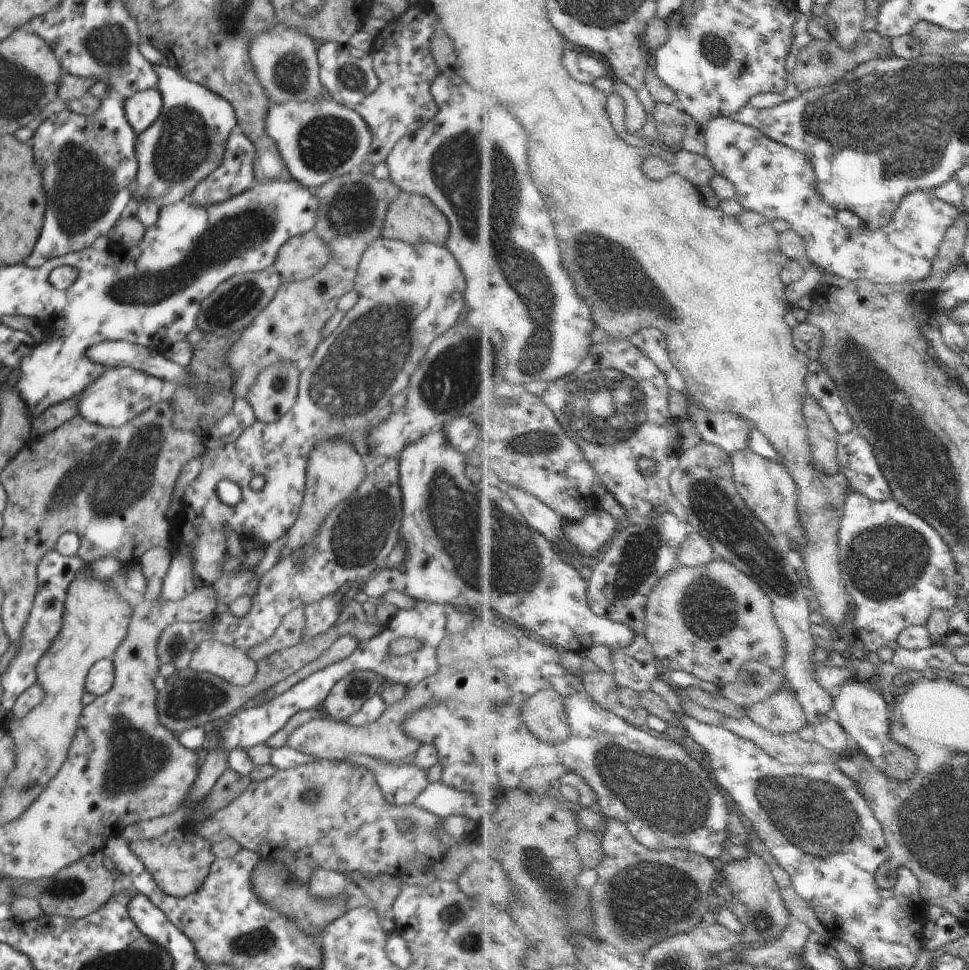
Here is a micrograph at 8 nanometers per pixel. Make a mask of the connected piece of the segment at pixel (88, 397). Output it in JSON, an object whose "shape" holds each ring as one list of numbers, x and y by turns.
{"shape":[[130,367,107,368,77,398,77,412,88,422,102,427,122,427,135,416,158,403,164,381]]}

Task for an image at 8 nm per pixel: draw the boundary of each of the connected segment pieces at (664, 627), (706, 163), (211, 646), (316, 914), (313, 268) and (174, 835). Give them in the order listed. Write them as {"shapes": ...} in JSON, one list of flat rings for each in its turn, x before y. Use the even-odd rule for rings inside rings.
{"shapes":[[[716,556,713,563,706,566,699,567,678,567,668,573,666,578,663,578,658,586,654,589,654,592,650,595,649,603,647,606,647,633,648,640,652,643,657,657,662,662,663,669,667,671,671,670,684,670,694,676,706,681,710,681,717,686,724,688,732,684,744,668,744,664,748,661,762,661,769,664,775,669,785,669,787,662,787,638,784,634,783,628,779,625,779,622,775,617,775,602,772,600,771,595,763,589,763,587,756,582,755,579,750,578,743,570,740,570,739,566,736,566,733,562,726,560,720,556]],[[684,149,676,157,678,173,683,174,700,189,710,185,717,175,716,167,707,155,701,156]],[[210,639,202,641,191,654,190,669,208,673,233,685,249,685,255,677,257,662,236,646]],[[260,858,250,872,250,884,258,900,275,911,279,911,280,915,290,919,293,923,297,923,297,928,310,937,319,938,326,926,336,920,337,916,342,916,346,912,343,908,351,897,348,896,348,892,328,901,313,897,309,893,307,884,296,886,289,882,287,871,282,864,264,858]],[[314,231,289,238,276,255,272,269,280,275,282,283,290,281,301,281,316,273,319,273,324,265,327,265,331,257,331,249]],[[177,827,159,839,139,840,129,843,130,850,143,861,146,870,154,877,160,890,167,895,185,897,202,886,214,860,212,843,187,827]]]}

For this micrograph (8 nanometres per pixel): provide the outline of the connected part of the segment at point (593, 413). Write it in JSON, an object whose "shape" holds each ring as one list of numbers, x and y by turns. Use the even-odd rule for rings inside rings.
{"shape":[[614,338,614,340,608,343,595,344,588,360,585,360,585,363,578,369,578,372,558,379,556,382,550,382,549,389,546,394,542,396,552,407,558,420,568,431,568,434,580,443,582,450,587,454,587,459,601,476,602,483,605,484,610,491,614,491,618,495,620,502,626,506,629,512,628,516,632,522,646,520,657,515,666,504,666,500,670,498,670,495,674,494,673,487,671,486,671,478,675,470,680,466,681,458,684,455,684,445,682,430,679,427,681,425,680,418,674,416,672,410,670,410,671,389,671,383,668,380,667,374,659,367,659,364,654,359,651,359,650,356,631,340],[642,458,649,458,656,461,656,474,646,477,640,472,638,464,640,464]]}

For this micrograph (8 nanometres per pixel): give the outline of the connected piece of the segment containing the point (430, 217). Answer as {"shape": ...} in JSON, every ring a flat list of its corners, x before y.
{"shape":[[404,191,397,196,387,210,381,236,387,239,398,239,410,244,446,246,449,235,448,219,431,203,429,198,413,195]]}

